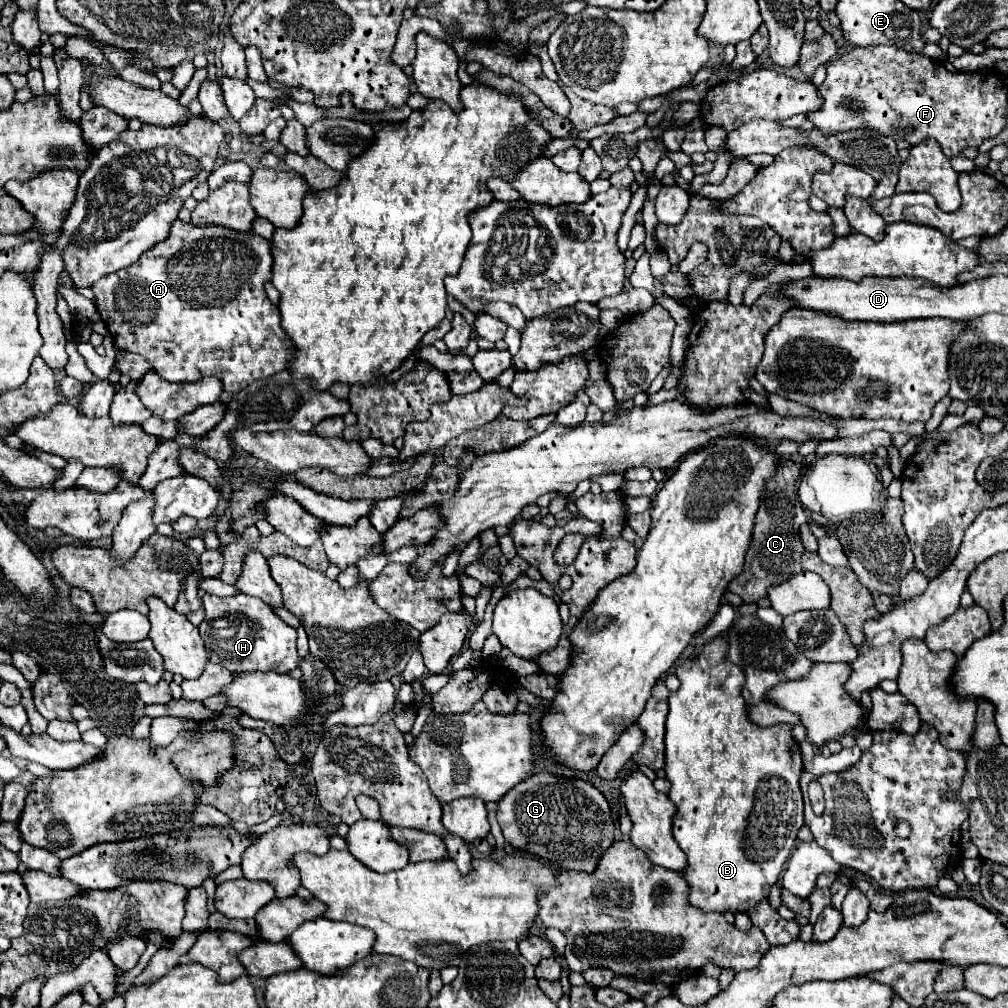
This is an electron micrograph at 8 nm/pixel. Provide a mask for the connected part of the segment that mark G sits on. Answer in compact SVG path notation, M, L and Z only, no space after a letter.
M536 774L516 784L498 802L498 822L510 846L544 858L564 870L594 872L598 858L614 842L616 824L606 798L590 782Z

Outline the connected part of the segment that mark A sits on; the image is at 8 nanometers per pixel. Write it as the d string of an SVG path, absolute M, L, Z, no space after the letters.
M176 220L172 224L170 236L156 244L152 250L148 250L146 254L140 256L140 260L136 260L130 268L122 268L122 272L114 272L114 276L104 276L102 280L98 280L92 290L96 294L96 308L98 314L102 316L102 320L106 322L106 328L110 330L114 342L118 344L118 348L126 350L126 352L136 352L142 354L150 364L152 370L156 374L160 374L164 380L170 382L192 382L204 376L216 376L222 380L224 390L226 392L240 392L242 388L246 388L250 382L260 380L260 378L268 378L280 370L286 368L286 360L290 360L290 356L294 356L294 348L290 348L290 340L286 340L286 332L282 332L280 326L280 316L278 316L278 308L268 300L264 284L270 282L270 272L272 272L272 254L270 254L270 240L254 234L254 232L234 232L230 228L222 228L222 226L196 226L192 222L182 222Z

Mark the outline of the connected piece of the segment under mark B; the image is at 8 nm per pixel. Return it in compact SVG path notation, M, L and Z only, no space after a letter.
M714 638L712 642L708 642L696 662L692 662L692 660L680 662L676 666L676 676L680 680L680 688L678 688L678 692L670 694L670 712L668 712L668 720L666 720L664 772L666 772L666 778L672 784L668 798L676 806L676 814L674 814L674 820L672 820L672 836L688 858L688 864L680 874L688 882L690 904L694 908L704 910L704 912L720 912L720 914L722 912L746 912L748 908L754 908L764 898L768 898L770 888L778 882L778 876L780 876L786 860L790 858L790 852L796 846L796 840L798 840L796 834L804 824L804 816L802 816L804 804L802 804L802 792L800 792L800 786L798 786L798 780L800 780L800 774L802 774L800 746L794 742L788 724L776 724L776 726L770 726L770 728L760 728L760 726L756 726L748 720L746 702L740 696L742 682L746 678L744 678L744 672L738 666L734 666L726 660L726 640L724 638Z

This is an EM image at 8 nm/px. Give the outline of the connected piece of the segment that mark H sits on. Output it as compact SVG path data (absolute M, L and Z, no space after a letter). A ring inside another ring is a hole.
M206 594L202 598L202 606L206 610L204 620L208 622L210 630L204 632L204 622L198 626L198 630L212 662L222 664L230 672L274 670L278 674L288 674L294 668L298 668L300 658L296 654L296 630L288 626L284 620L280 620L266 602L244 594L226 596L226 598ZM218 618L228 618L228 626L216 630L214 620Z

